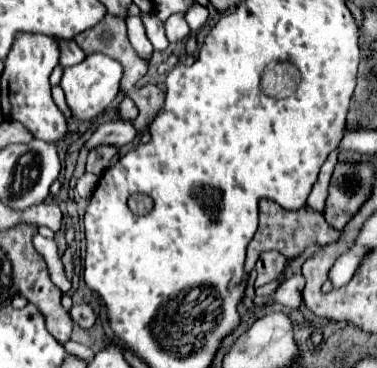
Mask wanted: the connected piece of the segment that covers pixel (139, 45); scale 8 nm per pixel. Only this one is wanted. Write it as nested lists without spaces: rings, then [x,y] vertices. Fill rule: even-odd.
[[[133,16],[133,18],[127,18],[127,28],[129,28],[129,42],[131,46],[141,54],[141,52],[151,52],[153,56],[153,46],[145,34],[145,28],[143,28],[143,22],[139,16]]]

